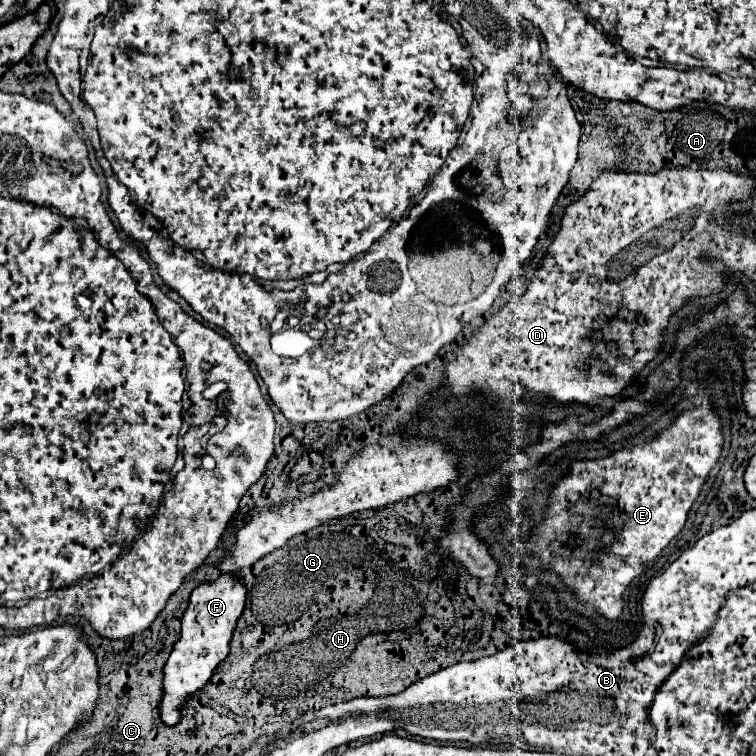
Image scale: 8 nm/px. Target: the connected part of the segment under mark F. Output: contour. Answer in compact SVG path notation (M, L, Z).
M221 572L217 580L197 586L191 594L189 606L181 620L181 638L175 642L173 652L163 668L163 698L159 702L161 722L175 726L181 720L181 708L193 698L213 676L215 668L229 654L229 642L233 628L243 614L247 588L235 574Z

